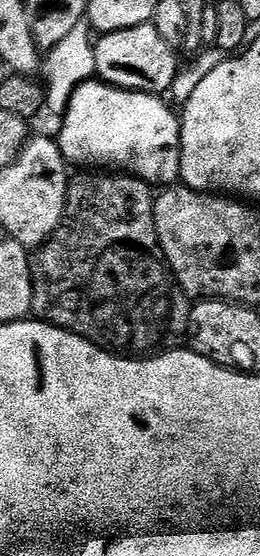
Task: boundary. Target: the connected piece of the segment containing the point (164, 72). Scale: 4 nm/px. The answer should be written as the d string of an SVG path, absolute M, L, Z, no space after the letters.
M151 23L139 25L126 31L118 31L117 33L105 33L95 42L94 48L96 51L95 72L98 74L99 80L117 89L139 91L142 93L160 91L156 89L167 90L178 72L176 57L172 54L175 53L173 46L168 45L162 39L162 35L158 35L158 31Z

